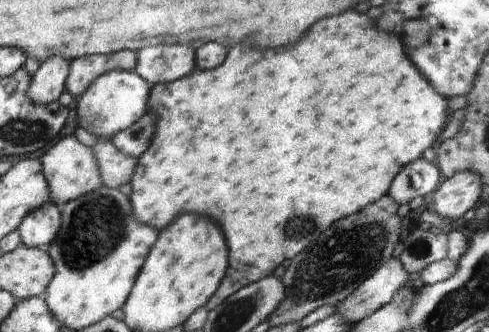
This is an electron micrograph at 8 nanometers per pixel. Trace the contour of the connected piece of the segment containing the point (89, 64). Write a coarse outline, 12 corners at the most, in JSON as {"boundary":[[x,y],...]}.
{"boundary":[[134,51],[72,60],[65,91],[78,99],[104,72],[136,71]]}

